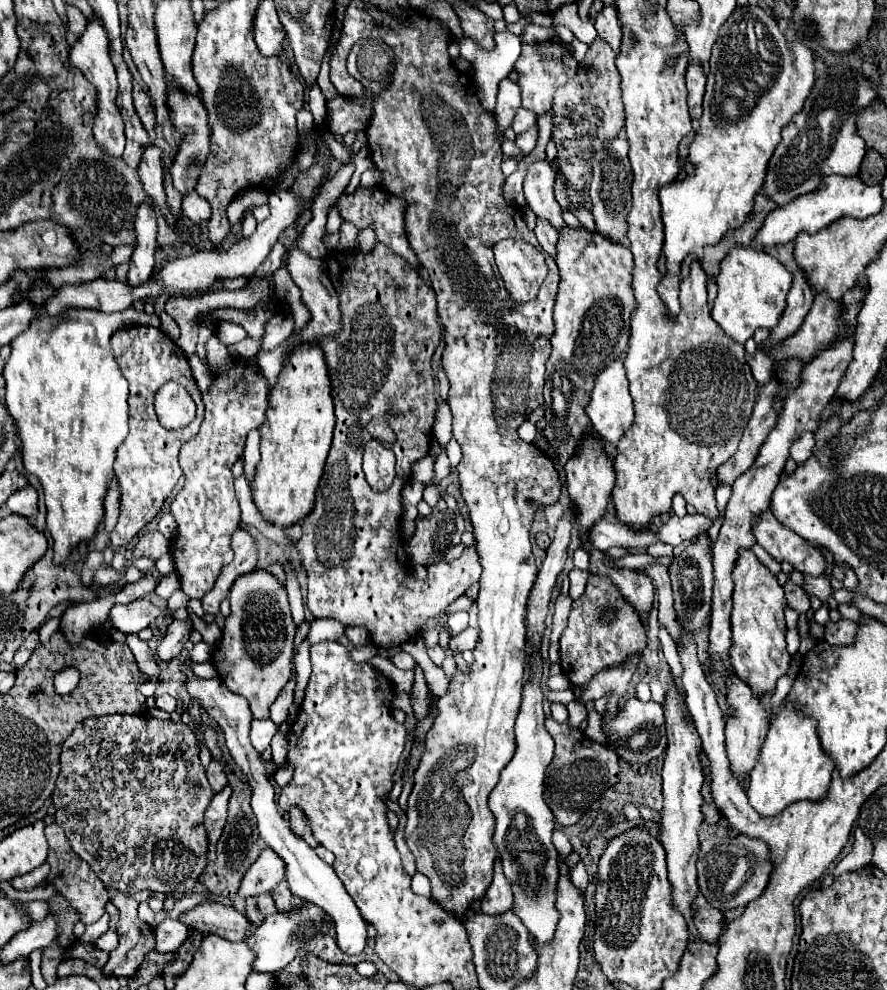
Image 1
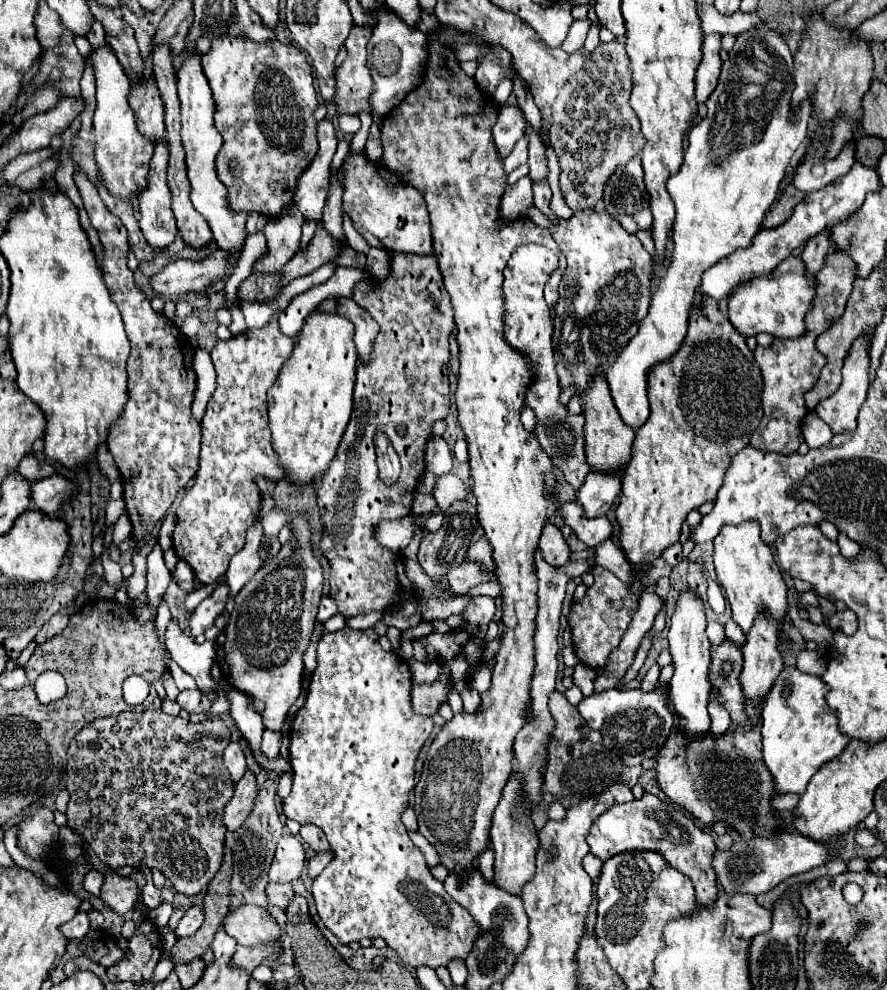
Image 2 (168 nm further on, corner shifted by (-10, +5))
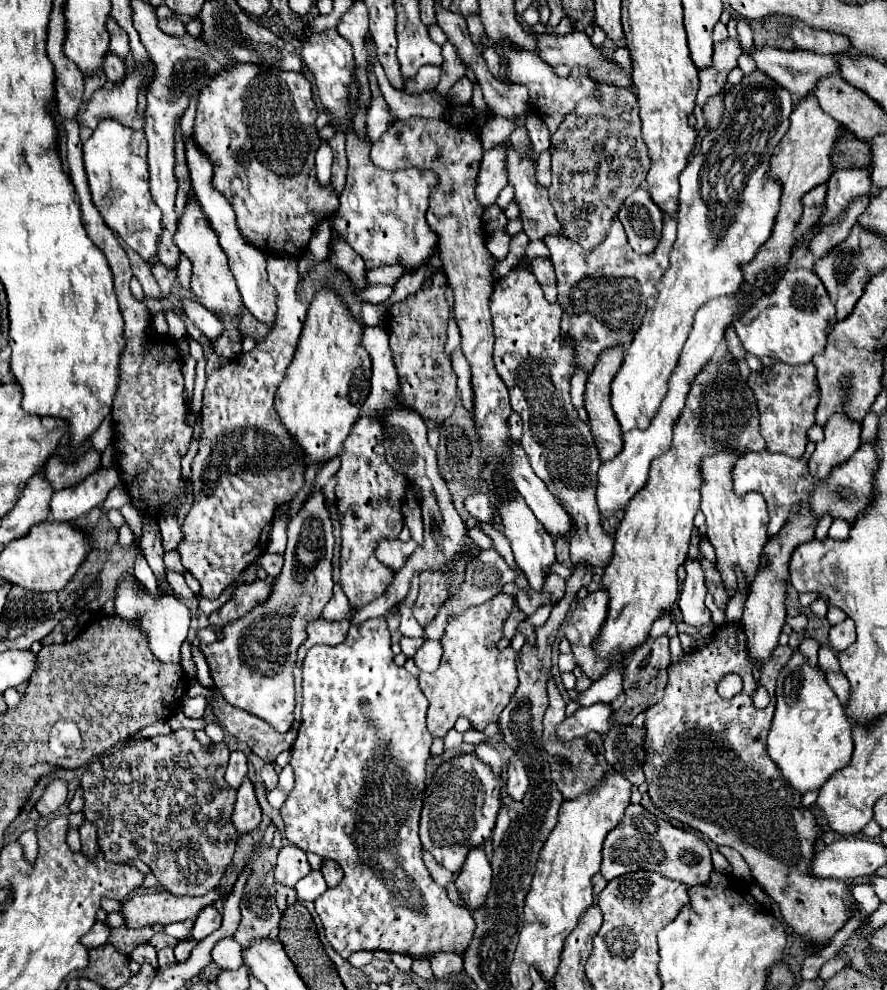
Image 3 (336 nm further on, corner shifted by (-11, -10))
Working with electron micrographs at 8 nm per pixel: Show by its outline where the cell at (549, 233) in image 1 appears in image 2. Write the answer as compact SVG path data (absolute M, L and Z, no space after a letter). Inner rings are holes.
M534 183L534 205L552 221L558 221L558 215L550 209L550 199L552 199L552 191L548 187L548 183Z

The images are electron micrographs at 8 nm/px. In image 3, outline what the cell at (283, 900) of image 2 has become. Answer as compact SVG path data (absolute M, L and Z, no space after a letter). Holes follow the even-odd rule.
M275 884L275 888L277 888L277 894L275 894L275 902L277 902L277 906L279 906L281 910L297 902L297 896L295 896L295 888L287 888L287 886L283 886L283 884Z

